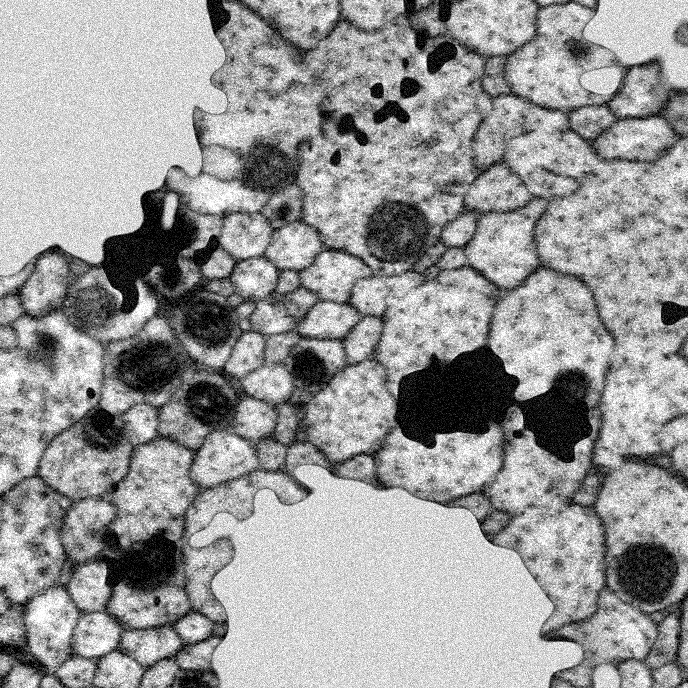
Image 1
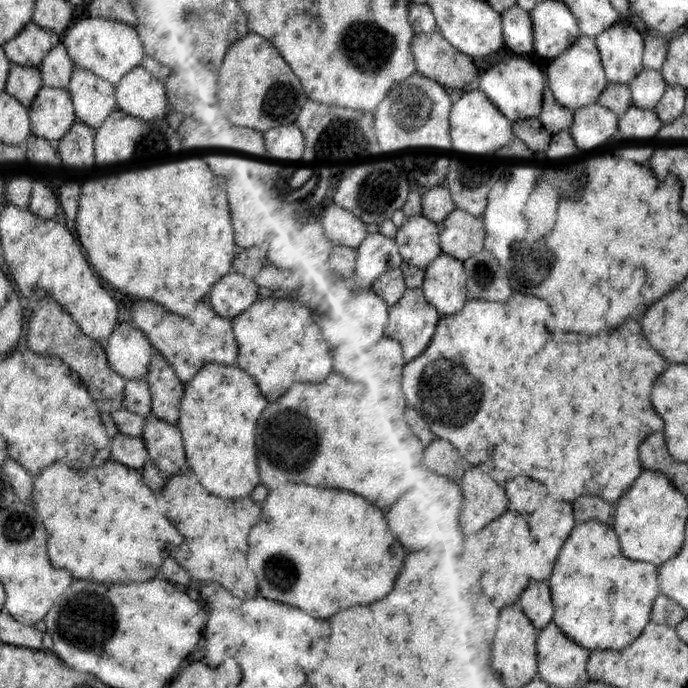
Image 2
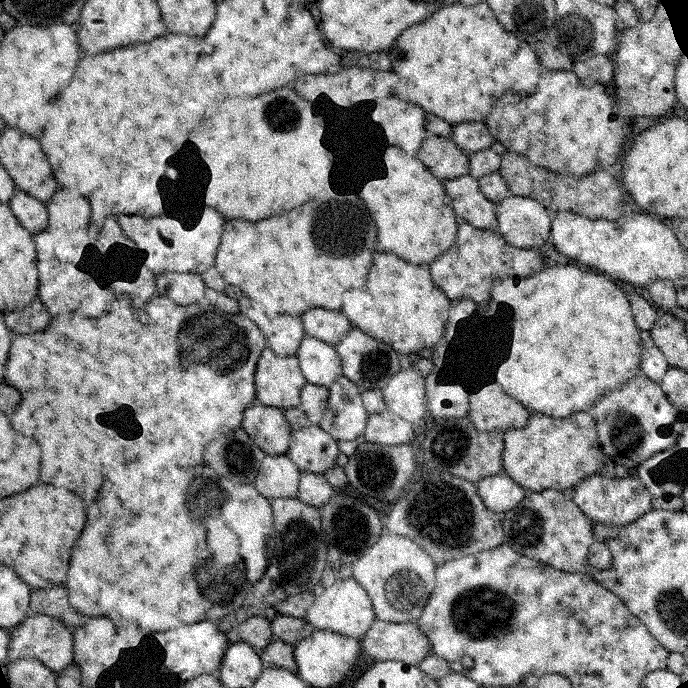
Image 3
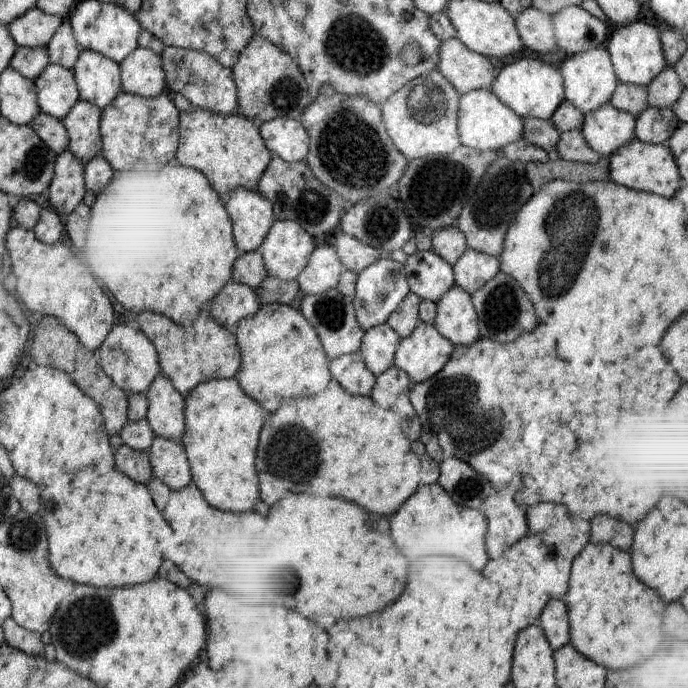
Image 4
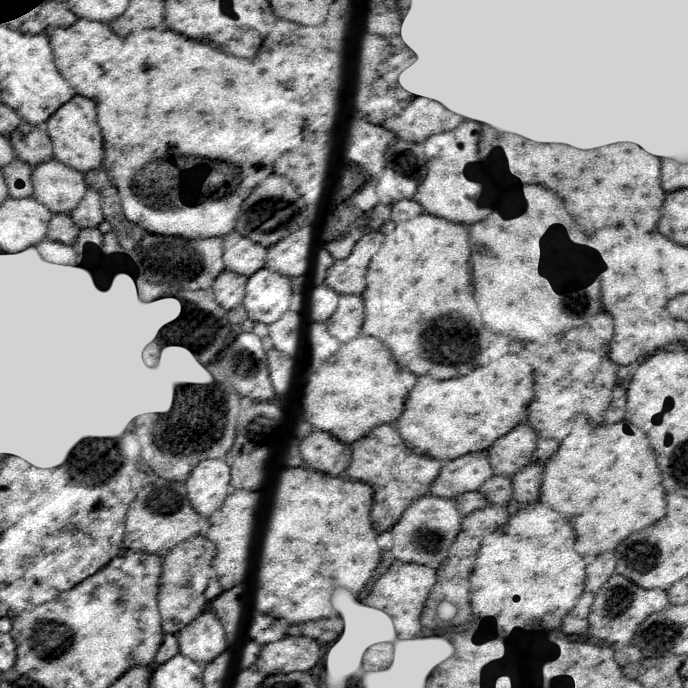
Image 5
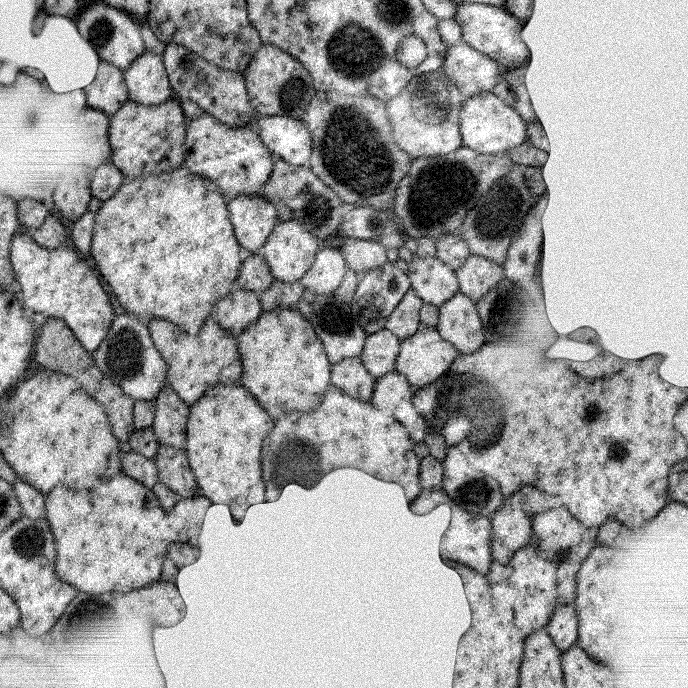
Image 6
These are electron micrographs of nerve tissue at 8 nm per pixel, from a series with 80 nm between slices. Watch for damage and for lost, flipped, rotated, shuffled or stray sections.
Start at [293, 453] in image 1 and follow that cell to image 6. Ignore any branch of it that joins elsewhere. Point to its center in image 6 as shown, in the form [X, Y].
[240, 310]

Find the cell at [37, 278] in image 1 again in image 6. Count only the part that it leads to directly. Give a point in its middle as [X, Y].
[475, 73]

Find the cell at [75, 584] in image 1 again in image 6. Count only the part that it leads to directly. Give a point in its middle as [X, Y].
[147, 82]

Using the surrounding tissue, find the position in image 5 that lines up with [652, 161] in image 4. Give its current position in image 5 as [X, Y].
[67, 137]

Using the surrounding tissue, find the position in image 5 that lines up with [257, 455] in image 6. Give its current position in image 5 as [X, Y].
[461, 376]

